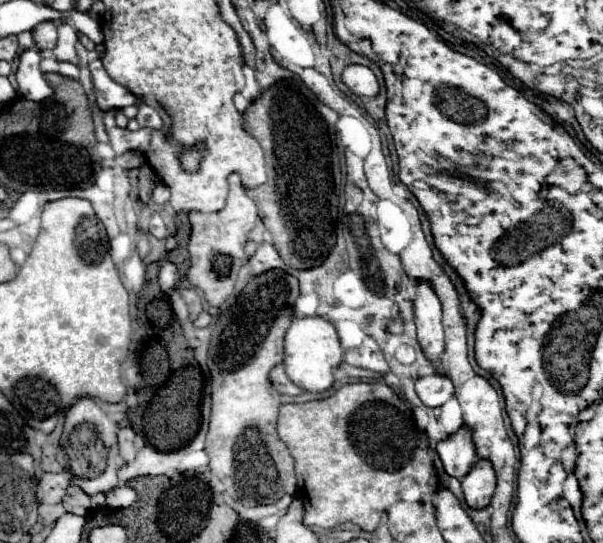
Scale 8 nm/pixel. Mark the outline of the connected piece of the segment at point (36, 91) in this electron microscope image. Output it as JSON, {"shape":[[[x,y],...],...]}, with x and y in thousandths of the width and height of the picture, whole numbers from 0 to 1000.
{"shape":[[[43,90],[33,98],[33,120],[27,131],[30,171],[50,186],[73,186],[86,175],[83,157],[73,145],[73,134],[63,127],[66,101],[60,90]]]}

